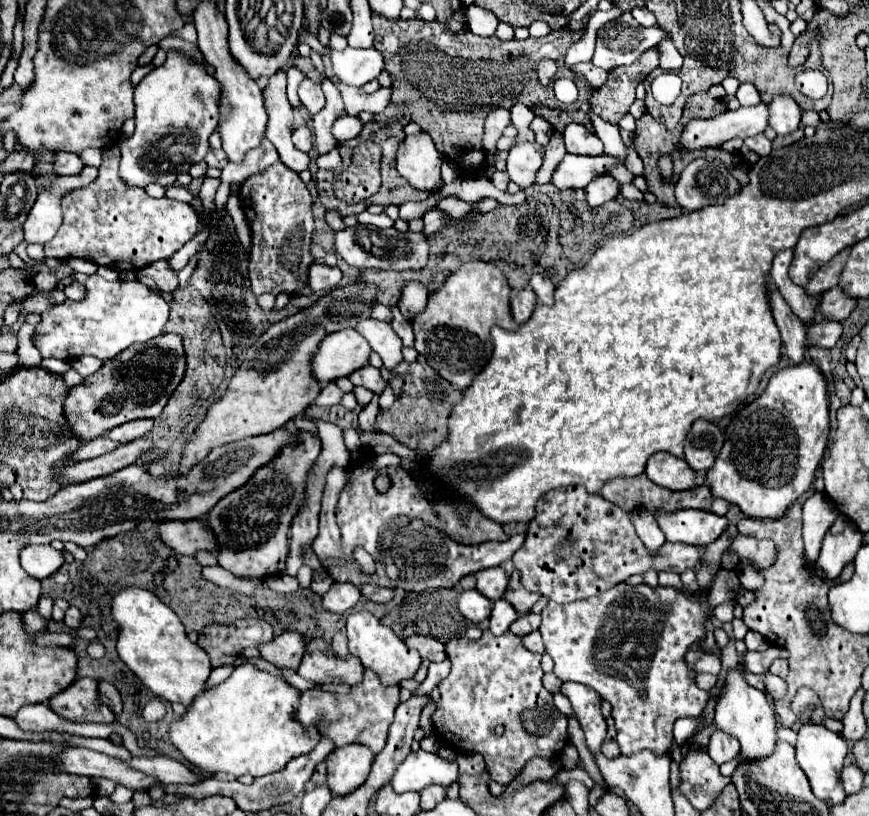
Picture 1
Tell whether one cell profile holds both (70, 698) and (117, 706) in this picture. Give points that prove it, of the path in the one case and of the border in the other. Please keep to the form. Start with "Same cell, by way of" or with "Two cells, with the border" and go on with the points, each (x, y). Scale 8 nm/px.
Two cells, with the border (98, 680), (100, 700), (105, 705), (107, 705), (107, 707), (109, 707), (109, 709), (111, 709), (111, 711), (113, 711), (113, 713), (116, 716)

